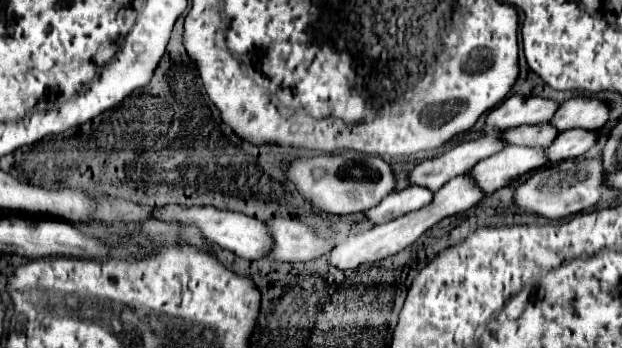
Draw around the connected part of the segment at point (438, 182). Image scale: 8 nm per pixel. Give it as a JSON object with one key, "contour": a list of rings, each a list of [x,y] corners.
{"contour":[[[498,134],[482,136],[480,140],[472,140],[472,142],[462,142],[442,156],[416,164],[408,172],[408,182],[436,192],[440,190],[440,186],[460,176],[464,170],[472,168],[478,160],[496,154],[500,148],[502,144],[500,144]]]}

